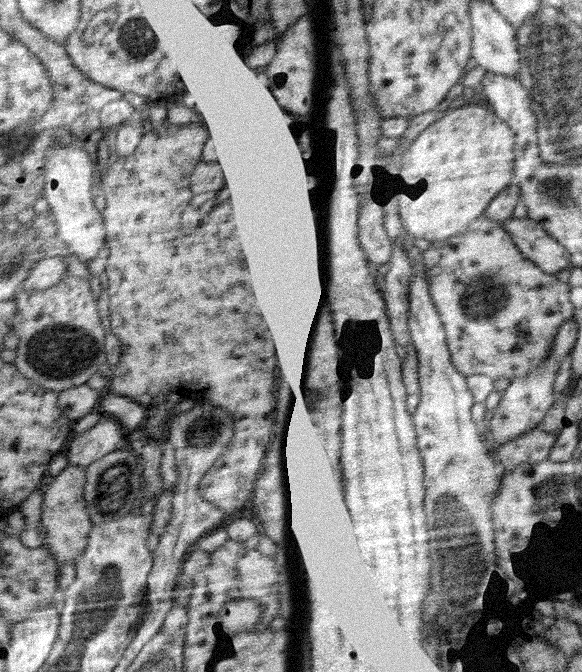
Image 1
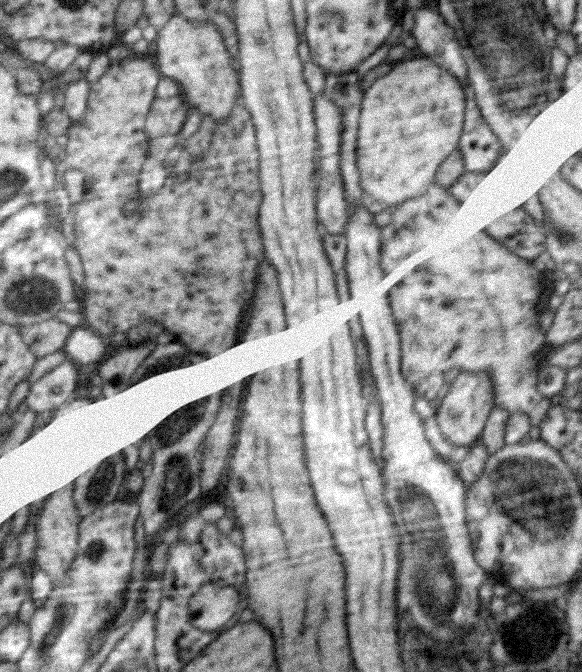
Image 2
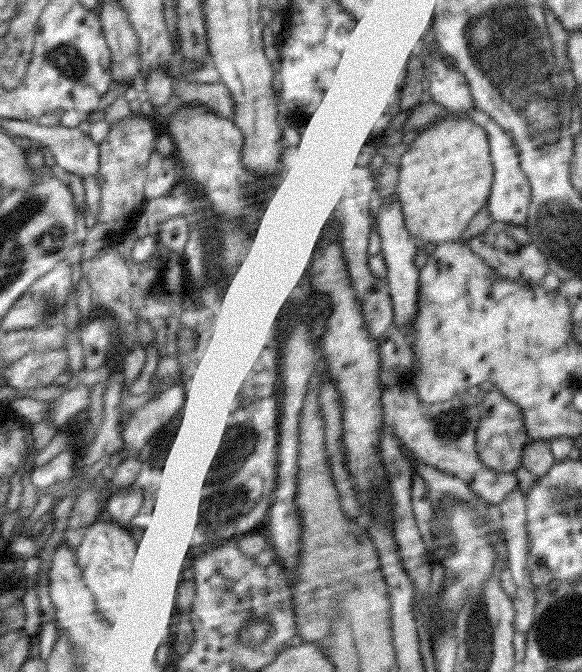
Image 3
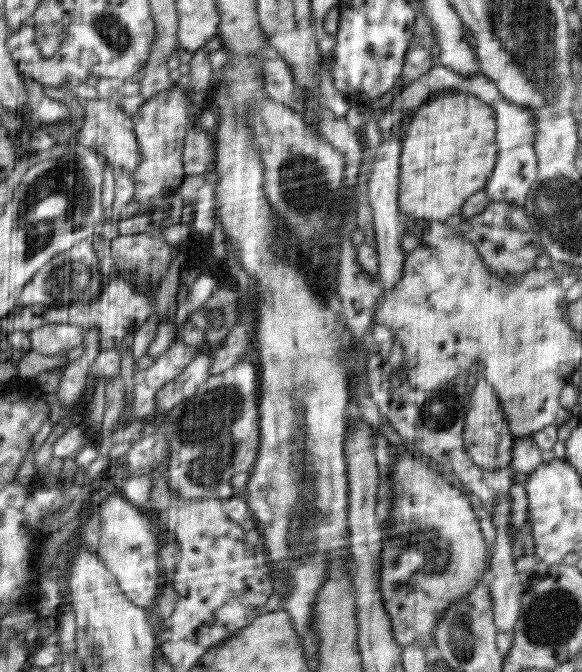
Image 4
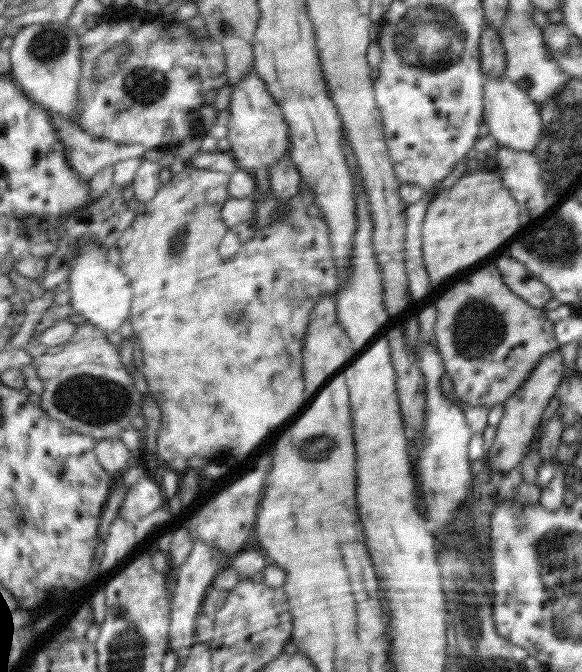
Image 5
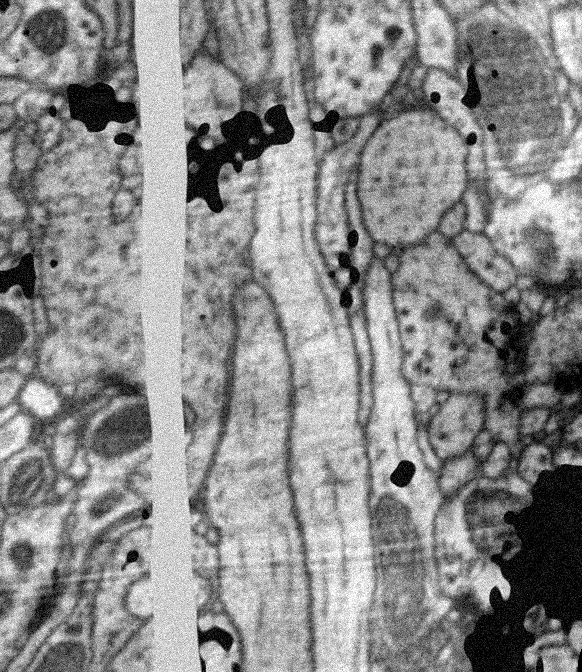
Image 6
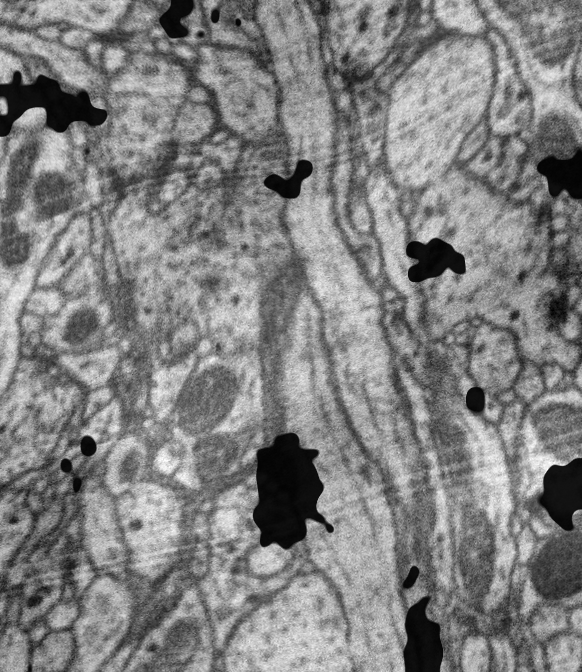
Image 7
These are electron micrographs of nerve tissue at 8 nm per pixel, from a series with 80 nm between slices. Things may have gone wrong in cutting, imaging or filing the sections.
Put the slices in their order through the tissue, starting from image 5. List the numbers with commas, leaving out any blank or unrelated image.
5, 1, 6, 2, 7, 3, 4

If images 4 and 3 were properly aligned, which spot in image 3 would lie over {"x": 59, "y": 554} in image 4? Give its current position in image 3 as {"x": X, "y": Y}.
{"x": 44, "y": 574}

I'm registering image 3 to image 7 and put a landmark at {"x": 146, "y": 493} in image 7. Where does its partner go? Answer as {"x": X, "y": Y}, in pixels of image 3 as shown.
{"x": 106, "y": 537}

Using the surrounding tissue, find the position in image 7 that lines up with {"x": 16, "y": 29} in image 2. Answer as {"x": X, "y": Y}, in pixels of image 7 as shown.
{"x": 19, "y": 13}

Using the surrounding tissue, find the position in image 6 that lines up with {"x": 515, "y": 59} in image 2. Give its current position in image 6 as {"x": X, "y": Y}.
{"x": 528, "y": 123}

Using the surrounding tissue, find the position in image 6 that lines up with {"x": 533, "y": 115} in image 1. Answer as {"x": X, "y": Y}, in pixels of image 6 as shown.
{"x": 481, "y": 127}

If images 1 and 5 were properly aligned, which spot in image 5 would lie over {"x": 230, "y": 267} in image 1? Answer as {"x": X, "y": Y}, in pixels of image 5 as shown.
{"x": 275, "y": 305}

